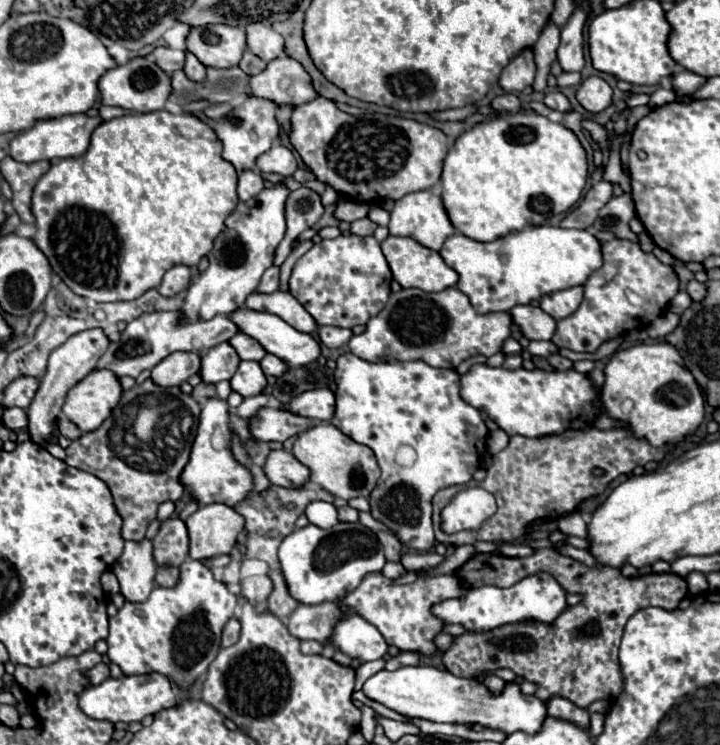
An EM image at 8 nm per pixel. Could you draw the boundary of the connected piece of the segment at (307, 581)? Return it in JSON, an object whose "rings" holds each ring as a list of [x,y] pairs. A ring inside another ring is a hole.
{"rings":[[[336,523],[332,529],[320,529],[316,525],[296,529],[282,541],[278,555],[290,595],[306,605],[340,601],[368,573],[378,573],[386,563],[384,547],[376,533],[360,523]]]}

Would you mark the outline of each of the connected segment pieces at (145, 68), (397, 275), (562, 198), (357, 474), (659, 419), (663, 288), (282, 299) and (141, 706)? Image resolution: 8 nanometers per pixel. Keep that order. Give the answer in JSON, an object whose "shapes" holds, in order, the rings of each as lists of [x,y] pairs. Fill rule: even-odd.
{"shapes":[[[[152,55],[136,57],[128,65],[114,67],[114,69],[106,71],[106,75],[102,75],[98,87],[100,87],[100,95],[102,95],[104,105],[116,105],[116,107],[130,109],[130,111],[140,111],[140,113],[164,109],[164,103],[166,103],[166,99],[168,99],[168,95],[172,91],[170,75],[166,75],[154,63]]],[[[390,235],[382,243],[382,251],[386,255],[386,261],[392,269],[394,279],[402,287],[418,287],[422,291],[444,291],[448,287],[454,287],[458,283],[458,273],[444,263],[438,251],[430,251],[428,247],[422,247],[412,237],[394,237]]],[[[504,113],[492,121],[480,123],[476,127],[472,127],[470,131],[464,131],[456,143],[450,147],[446,159],[444,159],[444,171],[442,171],[442,201],[446,207],[446,213],[452,221],[452,225],[466,237],[474,239],[474,241],[494,241],[500,237],[506,237],[508,233],[520,231],[528,225],[540,225],[544,223],[548,217],[558,215],[558,213],[566,213],[570,211],[582,197],[582,191],[586,187],[586,179],[588,179],[588,159],[586,159],[586,151],[582,147],[582,143],[578,141],[578,137],[574,135],[574,131],[570,131],[568,127],[560,125],[560,123],[552,123],[548,117],[538,115],[538,113]]],[[[316,423],[302,431],[294,441],[292,453],[302,465],[308,467],[312,483],[346,501],[352,497],[368,497],[380,475],[374,451],[370,451],[366,445],[354,443],[354,439],[346,437],[332,423]]],[[[640,343],[628,349],[616,351],[610,361],[604,365],[604,385],[600,391],[604,411],[618,421],[626,421],[626,429],[638,437],[646,439],[652,447],[664,447],[664,445],[676,445],[684,441],[690,433],[698,429],[698,425],[704,419],[704,397],[702,389],[698,387],[692,373],[686,369],[680,353],[668,345],[668,343]],[[630,401],[632,409],[624,413],[624,403]]],[[[612,239],[602,245],[604,265],[584,283],[584,299],[580,307],[556,323],[552,343],[572,351],[594,353],[604,341],[652,323],[678,293],[678,275],[670,265],[658,261],[654,253],[646,253],[638,243]]],[[[274,291],[268,295],[252,293],[246,299],[246,303],[254,311],[278,315],[280,319],[284,319],[288,325],[292,325],[294,329],[298,329],[302,333],[318,331],[318,323],[314,321],[314,317],[290,293],[284,293],[284,291]]],[[[146,673],[146,675],[120,677],[120,679],[110,677],[96,687],[86,687],[78,697],[78,705],[92,719],[110,721],[110,723],[118,723],[118,721],[132,723],[132,721],[142,721],[146,715],[154,715],[162,709],[168,709],[184,697],[186,695],[168,677],[158,673]]]]}

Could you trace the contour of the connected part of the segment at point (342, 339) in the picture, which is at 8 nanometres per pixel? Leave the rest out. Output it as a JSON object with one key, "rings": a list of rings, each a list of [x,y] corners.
{"rings":[[[320,327],[318,337],[326,347],[342,347],[342,345],[346,345],[350,341],[352,331],[342,329],[342,327]]]}

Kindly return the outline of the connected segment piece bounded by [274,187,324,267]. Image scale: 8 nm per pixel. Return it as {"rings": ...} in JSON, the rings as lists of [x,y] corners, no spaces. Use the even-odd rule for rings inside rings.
{"rings":[[[300,187],[288,195],[288,205],[286,205],[288,227],[286,227],[286,237],[282,239],[282,243],[278,245],[276,255],[274,255],[276,267],[280,267],[284,263],[284,259],[290,255],[292,241],[308,227],[314,227],[314,223],[322,217],[322,213],[324,213],[322,197],[316,191],[312,191],[308,187]]]}

